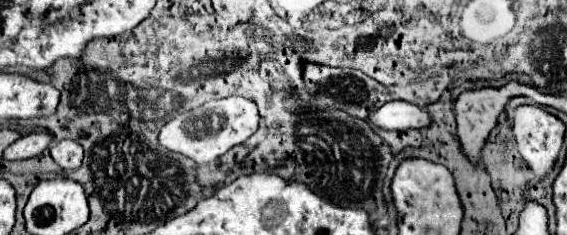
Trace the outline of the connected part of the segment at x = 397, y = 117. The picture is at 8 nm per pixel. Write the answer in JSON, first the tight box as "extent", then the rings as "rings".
{"extent":[370,102,432,130],"rings":[[[388,102],[376,112],[370,112],[370,122],[386,130],[408,130],[408,128],[430,128],[432,118],[426,108],[410,102]]]}

